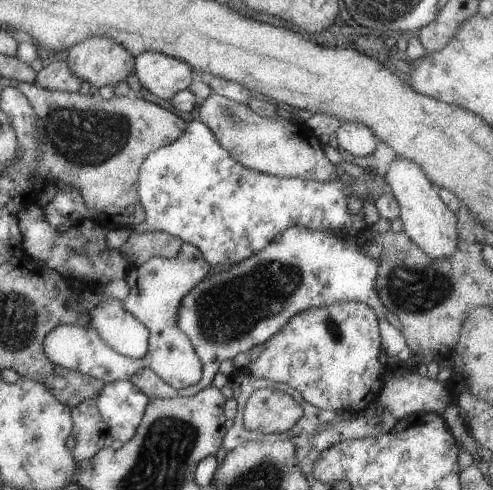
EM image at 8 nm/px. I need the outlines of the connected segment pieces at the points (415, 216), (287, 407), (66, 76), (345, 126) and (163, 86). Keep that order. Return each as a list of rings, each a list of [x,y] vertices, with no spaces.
[[[395,158],[385,171],[385,182],[389,184],[390,193],[399,204],[399,218],[402,231],[419,247],[429,258],[443,258],[455,252],[460,231],[456,227],[456,214],[447,208],[437,196],[437,187],[431,184],[421,168],[415,162],[405,158]]]
[[[261,388],[249,395],[243,409],[243,426],[247,433],[261,432],[263,435],[285,433],[301,418],[302,408],[293,398],[279,390]]]
[[[63,55],[50,57],[50,60],[45,63],[35,74],[33,84],[47,90],[77,93],[80,90],[82,80],[75,78],[69,69],[67,63],[63,59]]]
[[[342,122],[335,131],[338,147],[354,156],[369,158],[375,152],[377,140],[372,132],[358,122]]]
[[[142,52],[134,57],[133,73],[137,80],[151,94],[165,100],[189,86],[191,69],[185,62],[158,52]]]

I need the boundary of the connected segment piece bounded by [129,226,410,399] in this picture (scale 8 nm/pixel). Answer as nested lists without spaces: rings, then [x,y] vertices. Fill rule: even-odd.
[[[289,226],[283,232],[277,232],[259,252],[232,264],[227,270],[205,276],[181,298],[177,326],[188,336],[201,360],[201,376],[195,384],[174,389],[146,369],[135,372],[129,381],[149,399],[190,397],[212,384],[212,377],[223,360],[232,359],[239,352],[247,353],[253,346],[262,344],[297,312],[344,300],[361,302],[373,310],[381,344],[380,371],[383,376],[396,372],[401,363],[409,361],[410,352],[400,330],[385,320],[388,310],[381,304],[375,288],[377,268],[377,260],[357,248],[353,235],[342,231],[327,234],[327,231],[309,230],[305,226]]]

